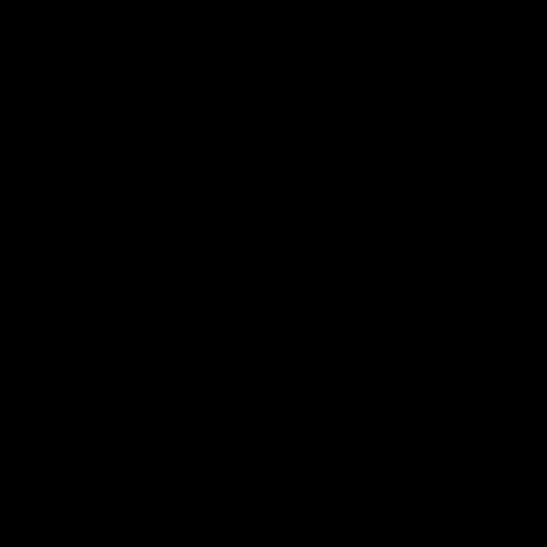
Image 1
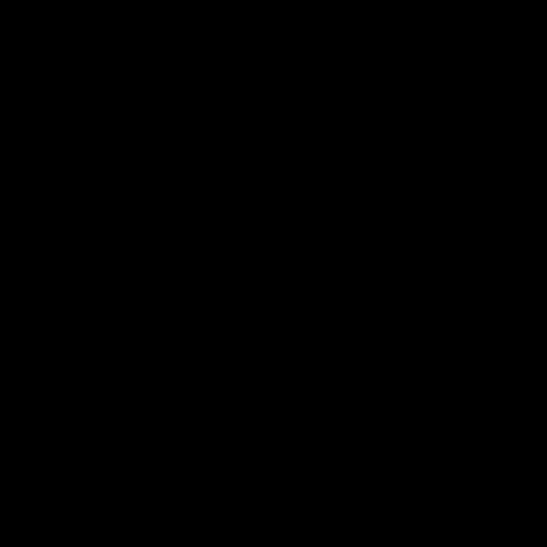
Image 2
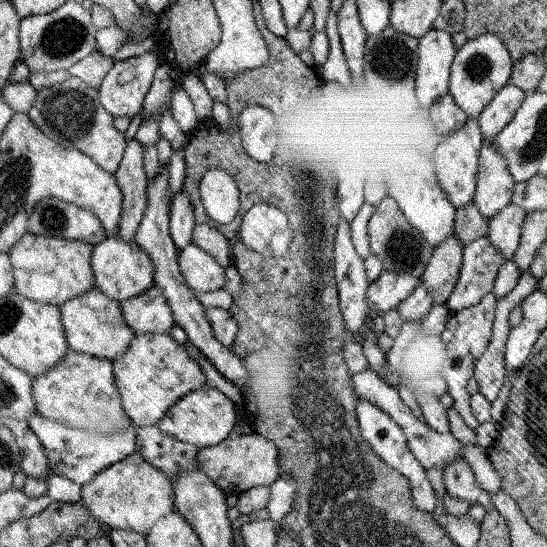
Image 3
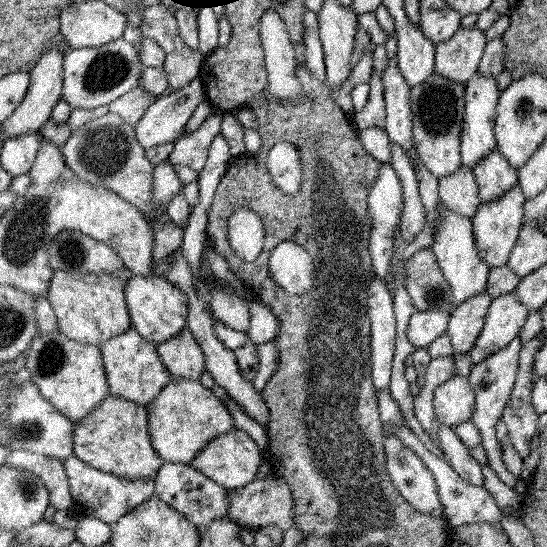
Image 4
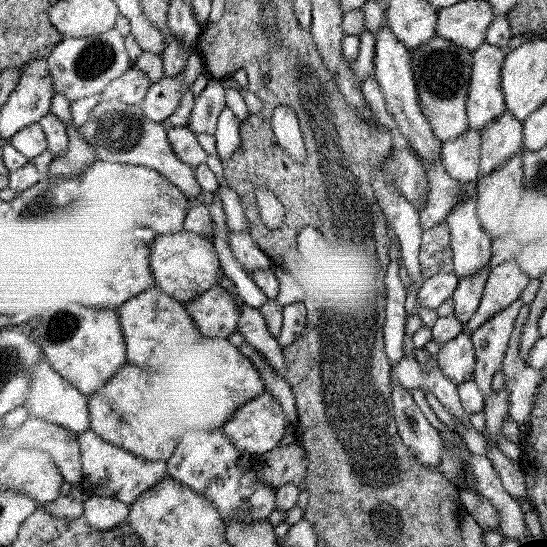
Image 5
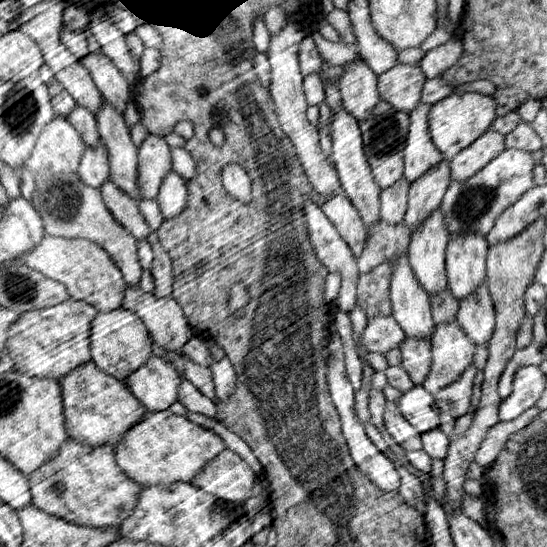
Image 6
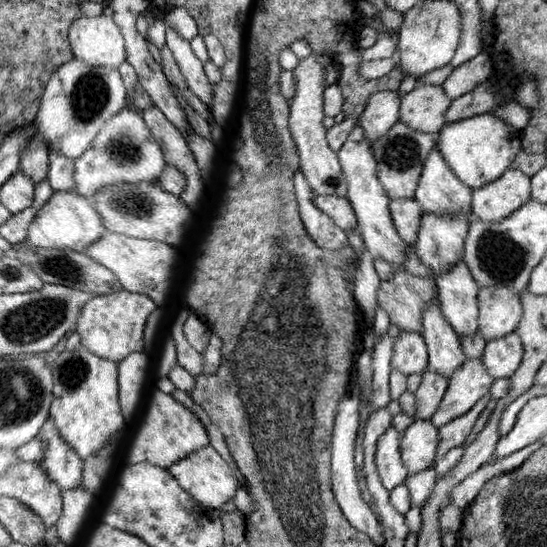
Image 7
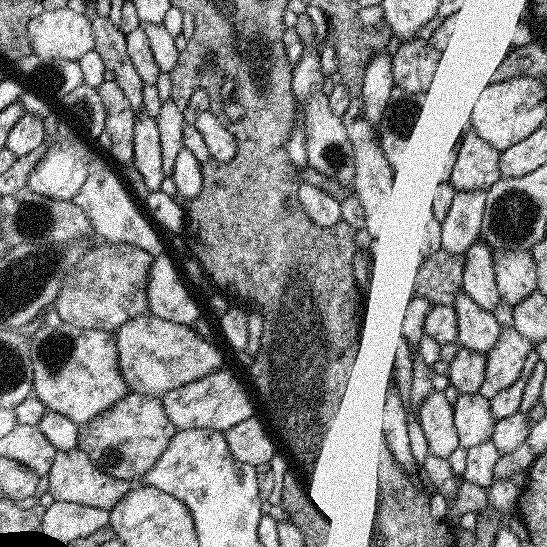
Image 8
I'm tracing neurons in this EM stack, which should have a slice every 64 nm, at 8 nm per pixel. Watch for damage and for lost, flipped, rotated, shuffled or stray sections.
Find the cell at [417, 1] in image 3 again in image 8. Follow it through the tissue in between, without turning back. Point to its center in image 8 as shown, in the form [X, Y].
[415, 64]

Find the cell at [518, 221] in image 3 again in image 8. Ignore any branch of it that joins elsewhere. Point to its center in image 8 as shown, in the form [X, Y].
[535, 320]

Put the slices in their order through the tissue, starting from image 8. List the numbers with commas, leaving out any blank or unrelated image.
8, 7, 6, 5, 4, 3

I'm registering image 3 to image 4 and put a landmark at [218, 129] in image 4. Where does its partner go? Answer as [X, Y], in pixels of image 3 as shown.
[182, 91]

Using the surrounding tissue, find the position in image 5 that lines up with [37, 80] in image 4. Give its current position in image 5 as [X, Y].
[28, 73]

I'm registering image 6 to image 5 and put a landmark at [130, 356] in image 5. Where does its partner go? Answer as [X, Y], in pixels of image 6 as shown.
[64, 428]

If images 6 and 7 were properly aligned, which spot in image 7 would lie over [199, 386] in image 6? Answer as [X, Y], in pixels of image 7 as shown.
[183, 364]

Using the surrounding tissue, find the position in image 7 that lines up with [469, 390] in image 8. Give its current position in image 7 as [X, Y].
[425, 422]

